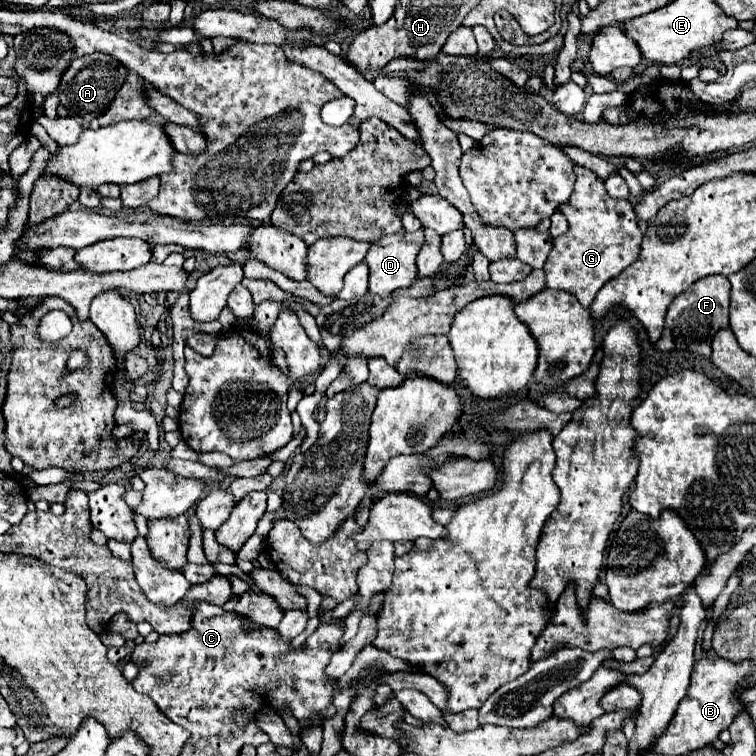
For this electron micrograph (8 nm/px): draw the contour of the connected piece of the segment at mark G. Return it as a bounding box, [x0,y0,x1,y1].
[544,164,642,308]

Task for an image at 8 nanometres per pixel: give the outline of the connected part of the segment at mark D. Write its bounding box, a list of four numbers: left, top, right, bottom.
[366,230,424,298]

